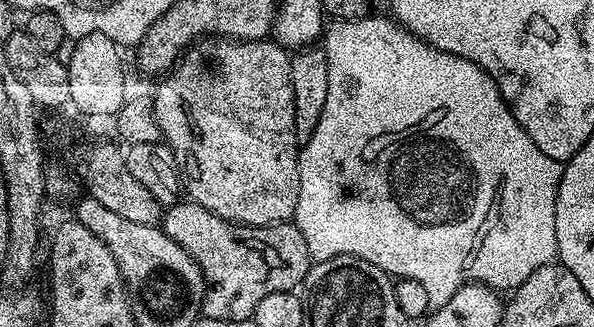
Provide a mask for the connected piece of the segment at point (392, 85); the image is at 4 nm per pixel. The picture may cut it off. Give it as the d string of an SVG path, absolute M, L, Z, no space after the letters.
M373 16L357 17L353 21L334 20L333 26L330 24L323 33L323 48L327 55L327 103L323 115L319 115L319 123L315 123L315 131L299 149L299 203L293 216L310 258L318 262L339 255L358 257L379 267L390 278L415 279L415 283L420 283L427 291L427 299L433 307L447 303L455 291L470 283L498 291L517 289L531 279L539 267L557 261L555 199L561 182L562 162L551 159L551 155L543 155L543 151L531 143L527 131L519 127L515 115L505 106L497 84L479 66L459 55L439 51L422 37L398 25L392 16Z

